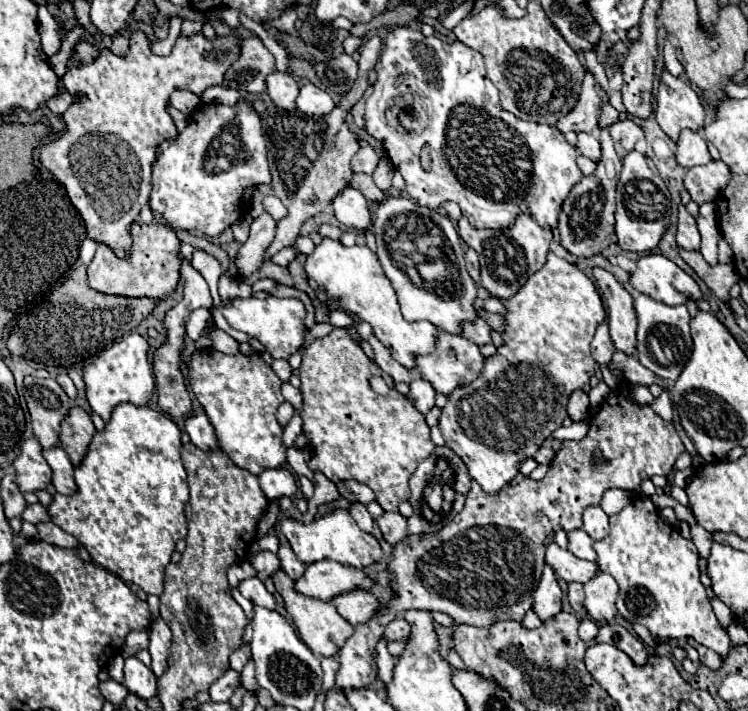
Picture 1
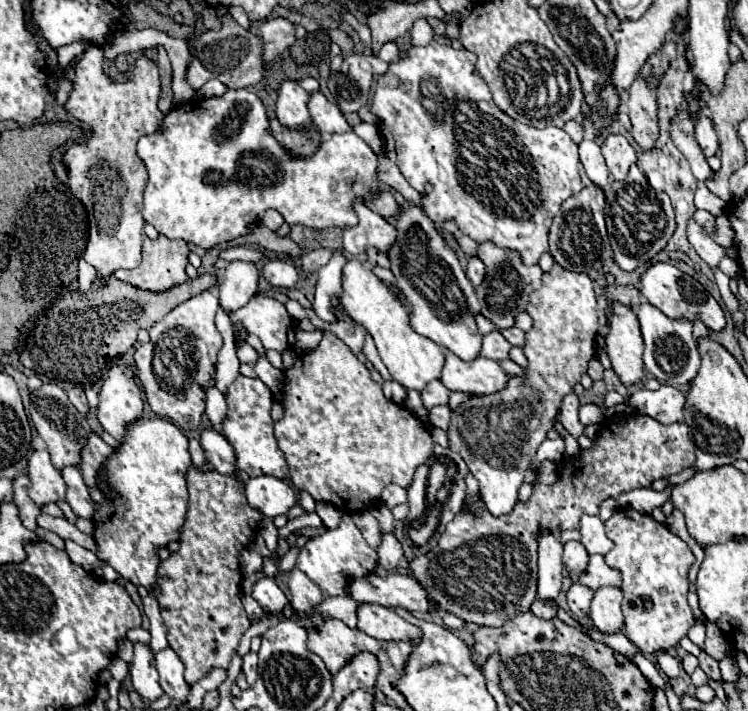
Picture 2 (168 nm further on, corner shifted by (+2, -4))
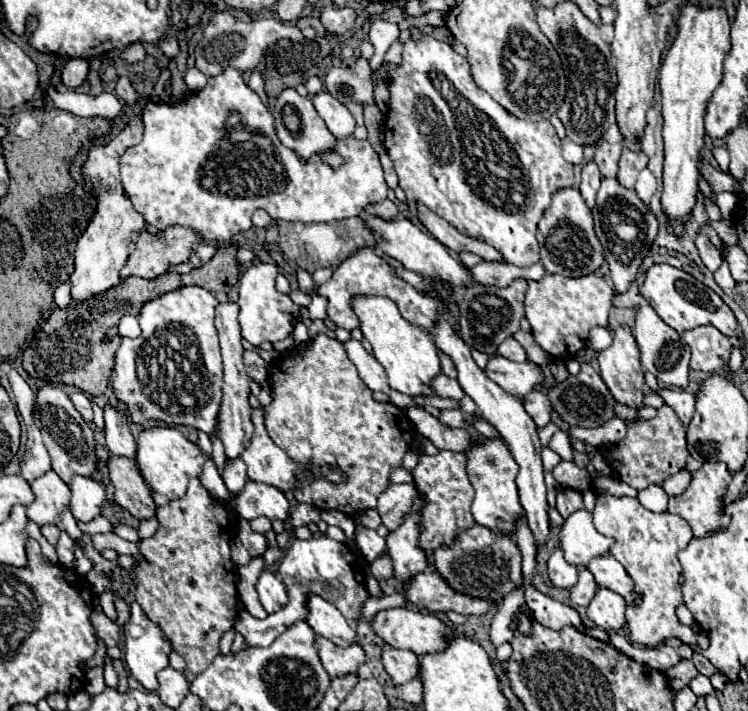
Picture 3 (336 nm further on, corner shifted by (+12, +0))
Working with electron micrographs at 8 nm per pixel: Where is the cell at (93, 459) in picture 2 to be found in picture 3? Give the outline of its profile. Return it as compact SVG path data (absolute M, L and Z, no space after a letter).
M108 455L106 461L110 483L114 485L114 503L130 511L136 519L150 519L156 513L152 495L138 473L134 459Z

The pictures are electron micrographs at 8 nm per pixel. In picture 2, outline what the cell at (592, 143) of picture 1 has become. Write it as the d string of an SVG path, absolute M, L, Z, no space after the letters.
M582 141L580 143L580 161L586 169L588 179L600 187L602 191L606 191L610 187L610 179L608 179L608 171L606 171L606 163L602 159L600 147L594 141Z

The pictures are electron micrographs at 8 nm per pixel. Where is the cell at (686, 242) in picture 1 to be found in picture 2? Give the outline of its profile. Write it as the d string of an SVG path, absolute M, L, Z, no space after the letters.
M690 219L688 223L688 241L696 249L696 253L708 263L710 269L718 267L720 259L724 257L724 249L694 219Z

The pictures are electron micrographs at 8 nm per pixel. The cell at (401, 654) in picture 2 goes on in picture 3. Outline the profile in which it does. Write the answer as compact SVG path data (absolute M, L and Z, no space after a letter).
M386 645L382 649L382 663L394 685L408 683L418 675L418 655L414 651L400 651Z

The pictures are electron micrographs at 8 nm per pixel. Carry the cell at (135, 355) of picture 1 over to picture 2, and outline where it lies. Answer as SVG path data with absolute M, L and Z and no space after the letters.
M112 363L100 391L98 419L102 427L122 443L128 425L142 417L142 407L142 395L138 385L132 381L132 373L126 367Z

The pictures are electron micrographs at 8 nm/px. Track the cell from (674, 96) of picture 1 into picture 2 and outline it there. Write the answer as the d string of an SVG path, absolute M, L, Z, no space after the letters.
M680 109L678 113L678 119L672 123L670 127L670 133L672 133L672 139L676 143L676 147L684 153L684 157L688 159L690 167L692 167L692 173L696 175L698 181L708 181L708 179L714 179L716 173L712 171L712 167L708 165L700 145L696 143L696 137L694 137L694 121L690 119L690 115L686 115L686 111Z

